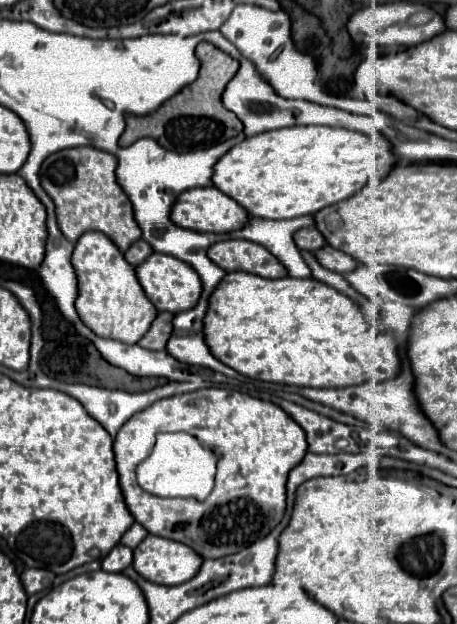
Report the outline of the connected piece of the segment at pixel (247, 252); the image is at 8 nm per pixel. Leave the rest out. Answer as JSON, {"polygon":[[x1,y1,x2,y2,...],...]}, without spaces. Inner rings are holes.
{"polygon":[[223,240,209,248,207,256,225,272,251,272,263,278,287,276,285,266,263,246,249,240]]}

